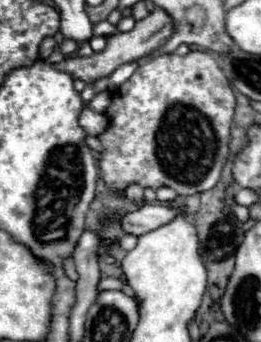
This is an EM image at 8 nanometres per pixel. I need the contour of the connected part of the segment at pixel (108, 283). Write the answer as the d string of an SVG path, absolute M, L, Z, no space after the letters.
M102 277L100 283L98 283L98 291L108 291L108 289L118 289L118 291L124 291L124 293L128 293L128 295L134 295L132 289L130 289L124 281L112 279L112 277Z

